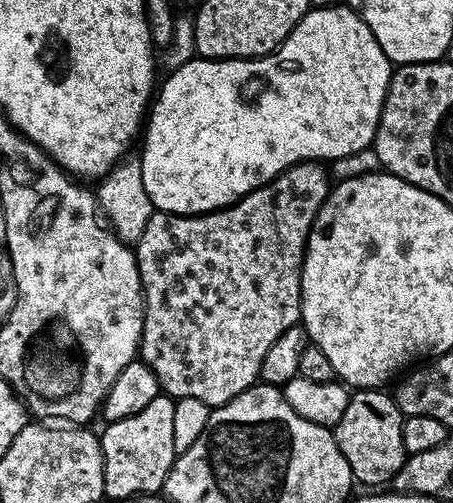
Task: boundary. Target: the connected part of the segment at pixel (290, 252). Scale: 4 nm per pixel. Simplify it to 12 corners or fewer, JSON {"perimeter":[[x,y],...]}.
{"perimeter":[[301,162],[136,243],[140,360],[223,406],[302,317]]}

